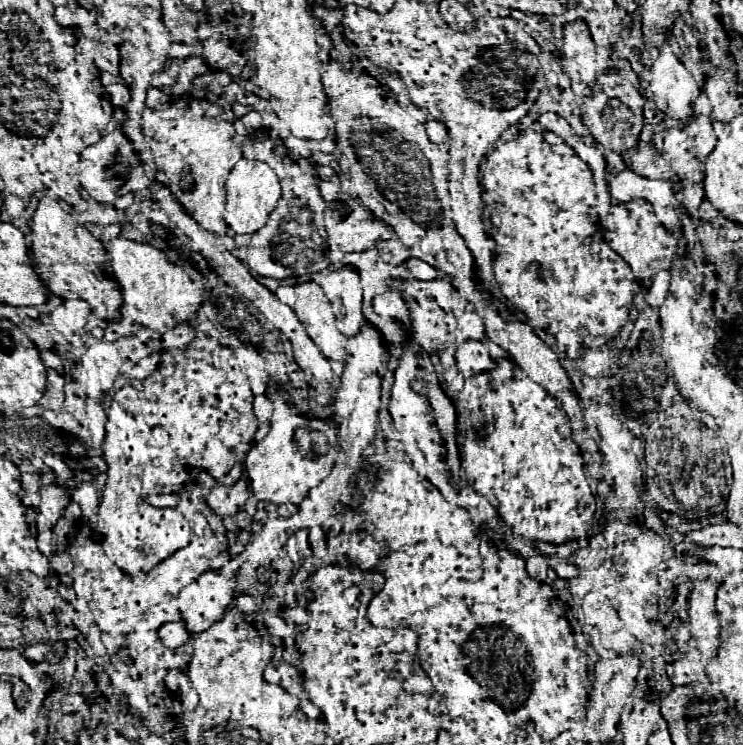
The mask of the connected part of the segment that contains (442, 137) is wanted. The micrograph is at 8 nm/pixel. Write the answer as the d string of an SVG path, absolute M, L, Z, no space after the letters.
M425 119L423 129L425 129L425 133L427 133L427 137L431 141L435 141L435 143L445 143L447 141L447 129L445 129L445 125L441 121Z

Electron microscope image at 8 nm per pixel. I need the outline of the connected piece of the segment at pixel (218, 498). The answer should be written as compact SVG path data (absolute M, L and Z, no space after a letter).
M245 479L237 481L235 485L231 487L225 487L225 485L219 485L215 487L209 495L207 495L207 503L209 507L221 515L223 519L231 519L235 517L239 511L245 509L249 501L249 485Z

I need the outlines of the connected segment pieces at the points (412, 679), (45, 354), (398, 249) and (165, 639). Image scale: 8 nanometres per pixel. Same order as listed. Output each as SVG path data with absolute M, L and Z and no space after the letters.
M407 673L403 677L403 683L401 683L403 691L407 693L423 693L426 694L432 689L431 681L426 675L419 675L419 673Z
M47 347L47 349L39 349L41 353L41 359L43 363L49 367L49 369L55 369L55 371L61 371L61 355L53 349L53 347Z
M379 239L379 243L375 243L377 247L377 255L383 263L391 265L391 267L399 267L409 259L409 251L395 239Z
M165 621L159 625L159 639L169 649L179 649L187 639L183 621Z

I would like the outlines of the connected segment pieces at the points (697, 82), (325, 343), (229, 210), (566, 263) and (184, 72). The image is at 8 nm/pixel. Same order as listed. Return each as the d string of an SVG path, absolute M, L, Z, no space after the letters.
M663 49L657 59L653 61L653 65L649 67L649 91L651 91L651 99L655 101L657 109L665 115L671 117L687 117L693 111L693 101L695 97L701 93L701 79L697 73L693 73L691 69L683 67L683 63L669 51Z
M311 281L295 285L293 293L295 293L293 313L303 323L311 341L327 359L341 361L345 335L341 333L341 325L335 317L333 305L325 299L323 291Z
M241 159L237 161L227 181L227 207L223 211L223 221L227 223L233 235L246 235L249 238L265 225L279 195L281 195L279 179L269 165L265 165L263 161Z
M523 127L513 139L497 143L489 151L481 169L481 187L481 199L489 209L491 237L499 245L493 267L499 293L525 311L535 327L551 333L567 359L583 359L585 351L603 351L603 347L609 347L619 329L629 323L635 277L627 263L600 236L587 165L561 137L549 143L533 129Z
M189 55L187 59L183 59L181 67L179 67L179 79L177 79L177 87L175 87L175 93L179 91L189 91L187 87L187 81L195 75L201 75L201 73L207 73L211 67L207 65L207 61L201 57L201 55Z

